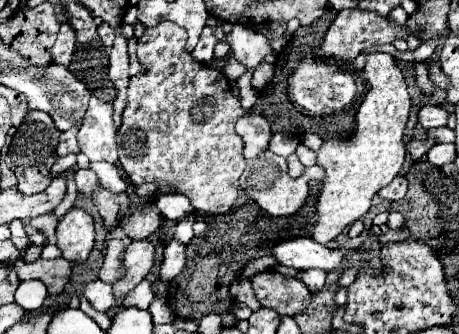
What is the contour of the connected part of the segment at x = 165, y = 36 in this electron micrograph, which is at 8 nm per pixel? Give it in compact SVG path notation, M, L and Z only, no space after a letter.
M160 22L158 26L146 28L138 38L138 58L146 70L130 78L128 108L124 110L124 120L116 134L120 164L138 196L156 200L164 194L184 194L194 210L226 214L244 194L238 178L244 172L246 158L242 156L242 140L234 132L234 124L244 110L240 100L232 94L228 78L218 70L194 62L194 58L184 50L184 44L184 28L172 22Z

